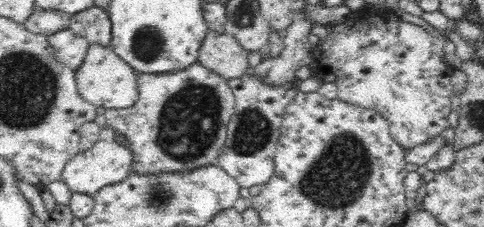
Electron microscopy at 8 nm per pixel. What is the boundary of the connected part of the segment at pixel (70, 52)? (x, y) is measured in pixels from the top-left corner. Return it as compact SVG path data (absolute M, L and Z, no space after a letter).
M68 28L49 35L48 39L58 61L74 71L82 65L90 44L85 37Z

